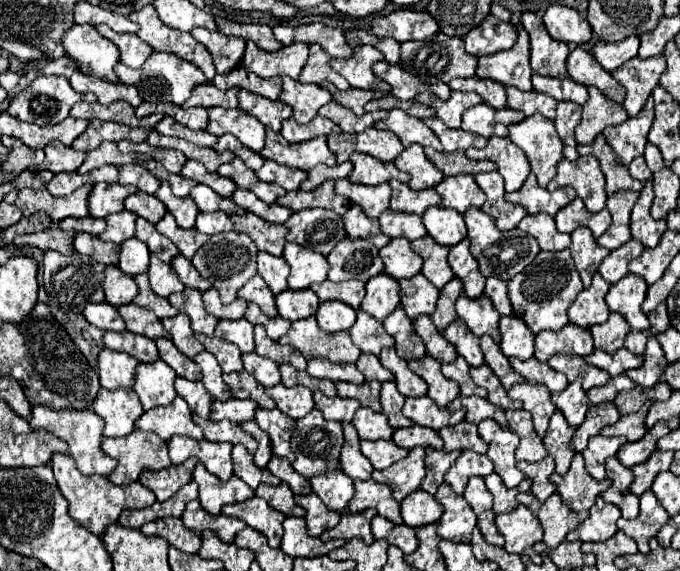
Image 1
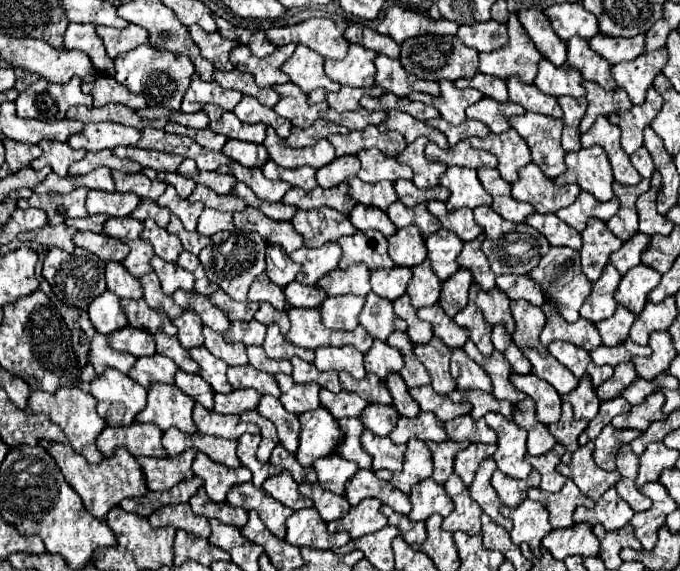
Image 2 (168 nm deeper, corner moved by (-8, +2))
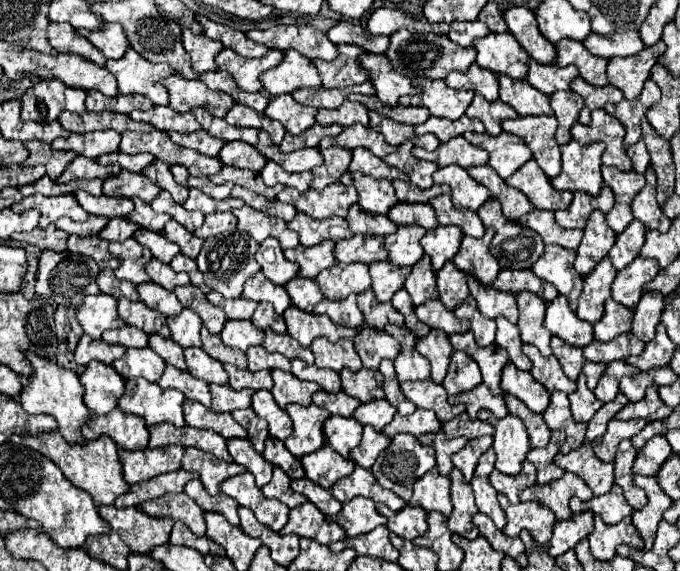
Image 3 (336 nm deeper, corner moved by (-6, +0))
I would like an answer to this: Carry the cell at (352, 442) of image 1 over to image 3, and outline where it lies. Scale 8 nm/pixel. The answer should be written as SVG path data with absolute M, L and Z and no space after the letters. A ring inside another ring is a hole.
M335 415L335 417L329 417L323 425L323 433L325 433L327 443L343 457L347 457L349 451L359 445L361 431L363 431L363 425L357 423L353 417L341 419Z

